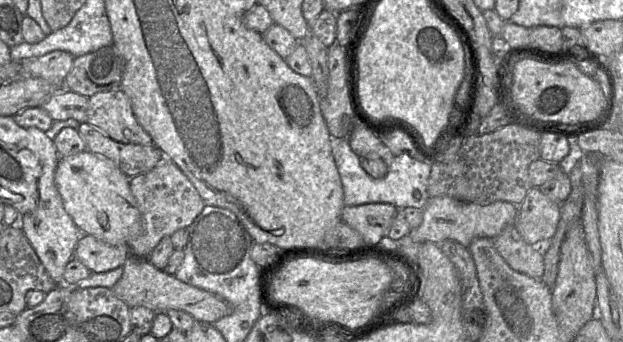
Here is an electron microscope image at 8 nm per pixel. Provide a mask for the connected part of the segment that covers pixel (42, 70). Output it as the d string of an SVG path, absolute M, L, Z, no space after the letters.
M55 50L41 57L22 62L23 74L40 77L52 83L64 83L73 65L74 56L68 52Z

